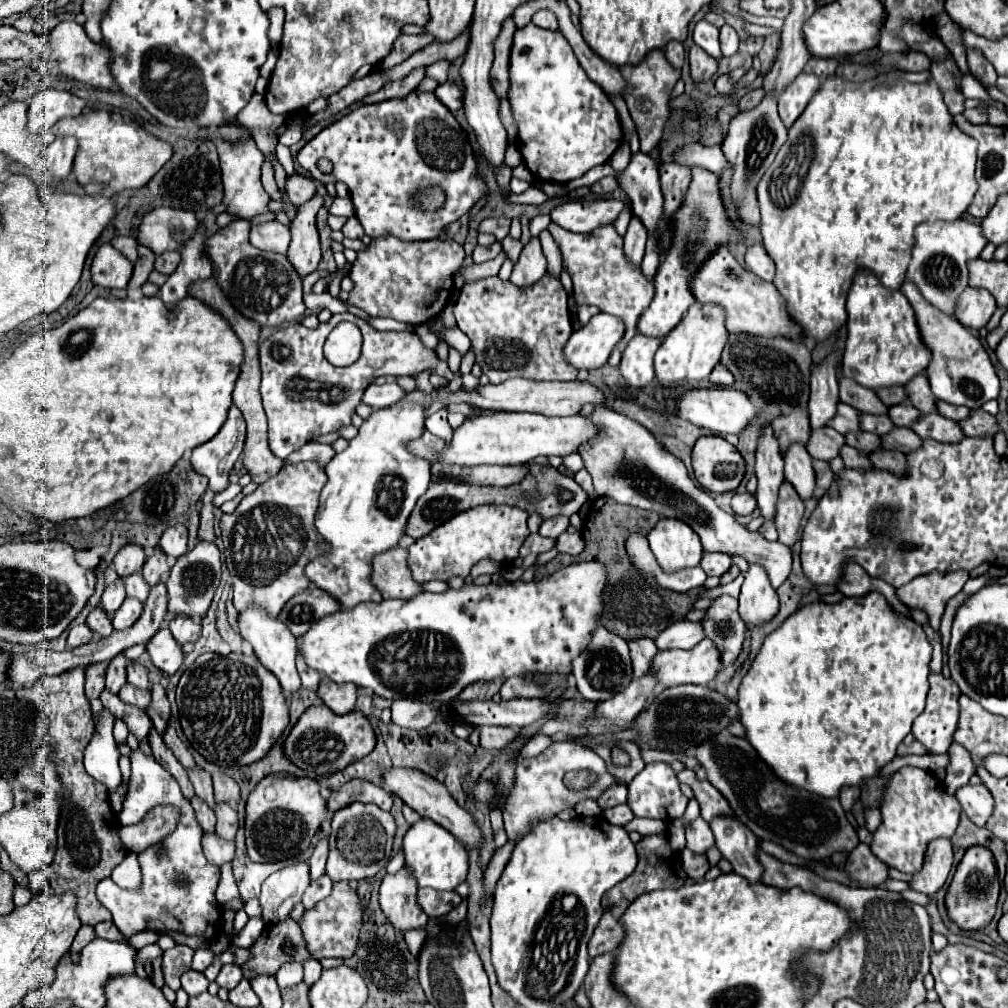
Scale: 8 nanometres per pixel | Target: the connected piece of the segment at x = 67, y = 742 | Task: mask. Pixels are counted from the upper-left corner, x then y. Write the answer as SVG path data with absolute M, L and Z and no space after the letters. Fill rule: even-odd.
M75 666L73 670L67 670L65 674L57 676L43 676L39 680L47 694L47 730L51 724L51 742L57 762L57 772L63 778L65 784L65 798L61 806L61 818L57 828L57 854L55 860L45 866L45 876L49 880L49 886L53 886L55 892L73 890L79 896L77 914L83 924L95 926L97 922L111 920L109 910L97 902L95 886L107 878L113 870L113 866L121 864L127 856L127 850L119 838L119 818L111 810L107 800L107 788L97 782L93 776L89 776L83 768L83 750L87 742L93 736L93 716L89 700L85 698L83 684L85 684L85 668ZM99 852L99 862L97 862Z

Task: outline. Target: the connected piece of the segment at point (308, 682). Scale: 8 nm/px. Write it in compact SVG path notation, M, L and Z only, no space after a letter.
M297 654L297 670L299 670L299 676L301 676L301 682L305 688L309 690L317 690L319 686L319 680L321 680L321 674L317 674L317 670L309 668L305 664L305 658L301 654Z

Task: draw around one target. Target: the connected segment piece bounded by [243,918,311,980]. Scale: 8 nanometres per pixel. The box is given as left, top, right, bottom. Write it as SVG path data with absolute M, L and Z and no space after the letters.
M285 918L275 924L267 924L259 940L251 948L253 958L243 966L243 976L251 980L257 974L275 974L281 962L297 960L303 962L309 956L301 928L295 920Z

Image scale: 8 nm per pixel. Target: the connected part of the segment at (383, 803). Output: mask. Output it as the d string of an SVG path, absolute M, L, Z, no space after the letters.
M355 778L355 780L349 780L347 784L343 784L339 790L331 792L331 796L327 800L327 810L337 812L353 802L371 802L371 804L377 804L381 810L391 810L393 798L385 788L375 786L367 780Z

